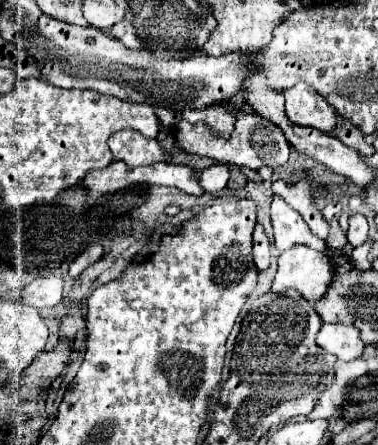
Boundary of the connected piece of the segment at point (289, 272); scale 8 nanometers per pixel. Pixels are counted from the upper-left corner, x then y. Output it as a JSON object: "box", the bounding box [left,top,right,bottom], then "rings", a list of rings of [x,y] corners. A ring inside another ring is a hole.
{"box":[271,244,331,302],"rings":[[[297,244],[279,258],[279,270],[275,274],[271,290],[277,294],[293,288],[305,300],[315,302],[327,290],[331,276],[331,258],[325,258],[325,252]]]}

